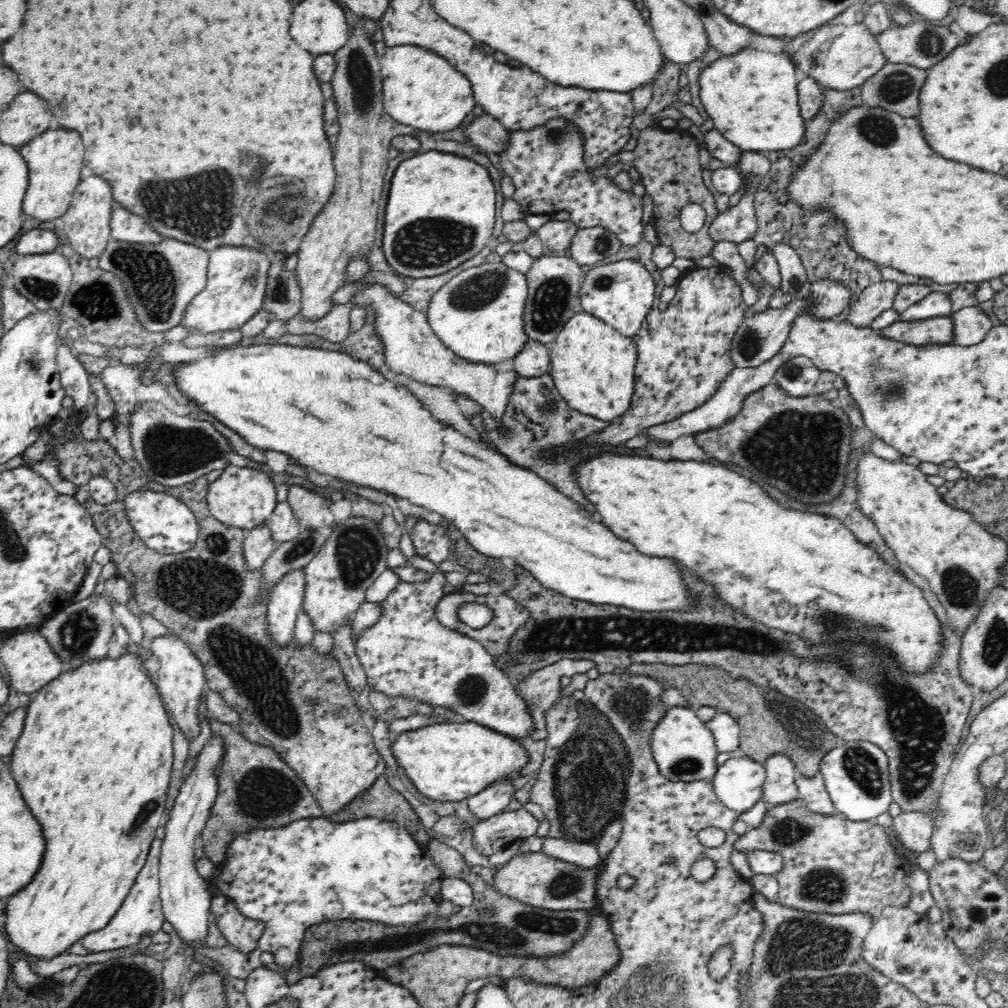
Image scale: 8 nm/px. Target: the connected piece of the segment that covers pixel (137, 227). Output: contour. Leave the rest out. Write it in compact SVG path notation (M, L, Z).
M120 205L113 207L110 226L111 238L114 241L158 244L165 238L158 234L141 216Z

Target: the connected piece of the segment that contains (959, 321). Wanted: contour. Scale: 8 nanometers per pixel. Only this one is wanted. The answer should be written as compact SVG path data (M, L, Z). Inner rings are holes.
M976 304L962 308L952 314L951 318L954 322L955 335L953 345L968 347L979 344L993 328L989 316Z

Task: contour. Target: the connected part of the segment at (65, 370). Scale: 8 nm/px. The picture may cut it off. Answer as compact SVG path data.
M63 341L58 342L56 348L57 370L60 376L61 385L65 390L65 396L73 399L75 410L83 408L89 401L91 393L88 383L89 372L75 358L71 346L64 346Z

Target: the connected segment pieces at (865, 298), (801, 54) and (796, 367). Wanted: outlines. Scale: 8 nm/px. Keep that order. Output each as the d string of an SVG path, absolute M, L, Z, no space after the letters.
M882 280L868 285L857 297L845 321L857 328L869 328L882 312L893 308L896 290L900 286L892 280Z
M864 23L853 25L838 24L830 27L824 25L818 28L800 48L793 54L793 63L798 70L806 72L815 78L821 86L830 90L852 90L874 76L886 63L878 41Z
M798 356L786 362L775 372L773 382L793 397L812 394L821 371L806 356Z

